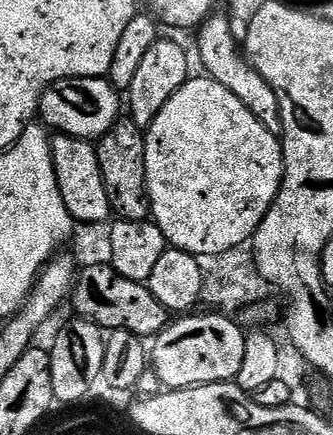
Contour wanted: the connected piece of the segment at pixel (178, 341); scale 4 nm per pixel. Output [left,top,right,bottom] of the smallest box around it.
[150,313,246,388]

